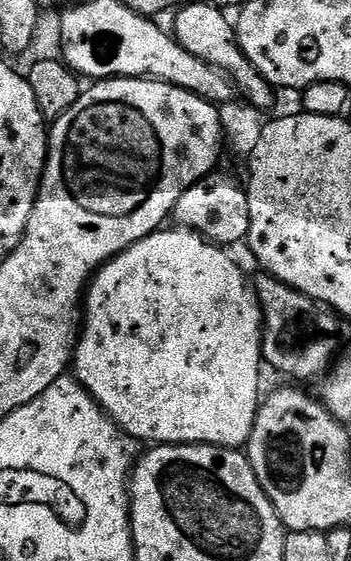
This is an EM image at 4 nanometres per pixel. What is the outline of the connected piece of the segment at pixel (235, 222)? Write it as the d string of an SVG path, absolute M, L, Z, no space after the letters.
M210 174L195 182L183 194L179 194L179 202L175 202L172 219L180 227L190 228L199 233L212 244L230 246L248 237L251 230L251 206L249 194L244 183L241 184L233 176L217 176Z

